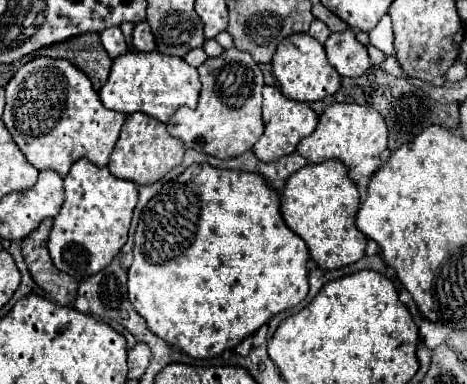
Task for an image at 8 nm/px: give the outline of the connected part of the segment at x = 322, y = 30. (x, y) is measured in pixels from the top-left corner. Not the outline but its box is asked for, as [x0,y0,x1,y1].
[309,19,331,43]

